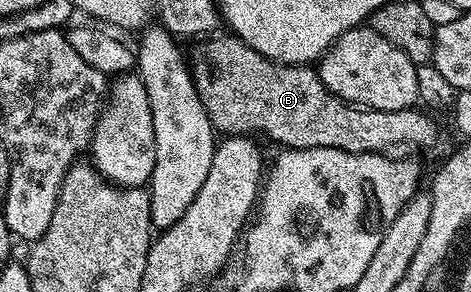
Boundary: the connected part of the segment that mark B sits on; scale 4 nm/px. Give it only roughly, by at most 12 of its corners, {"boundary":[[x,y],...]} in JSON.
{"boundary":[[233,35],[194,53],[219,134],[287,149],[410,155],[438,129],[411,107],[342,101],[313,68]]}

